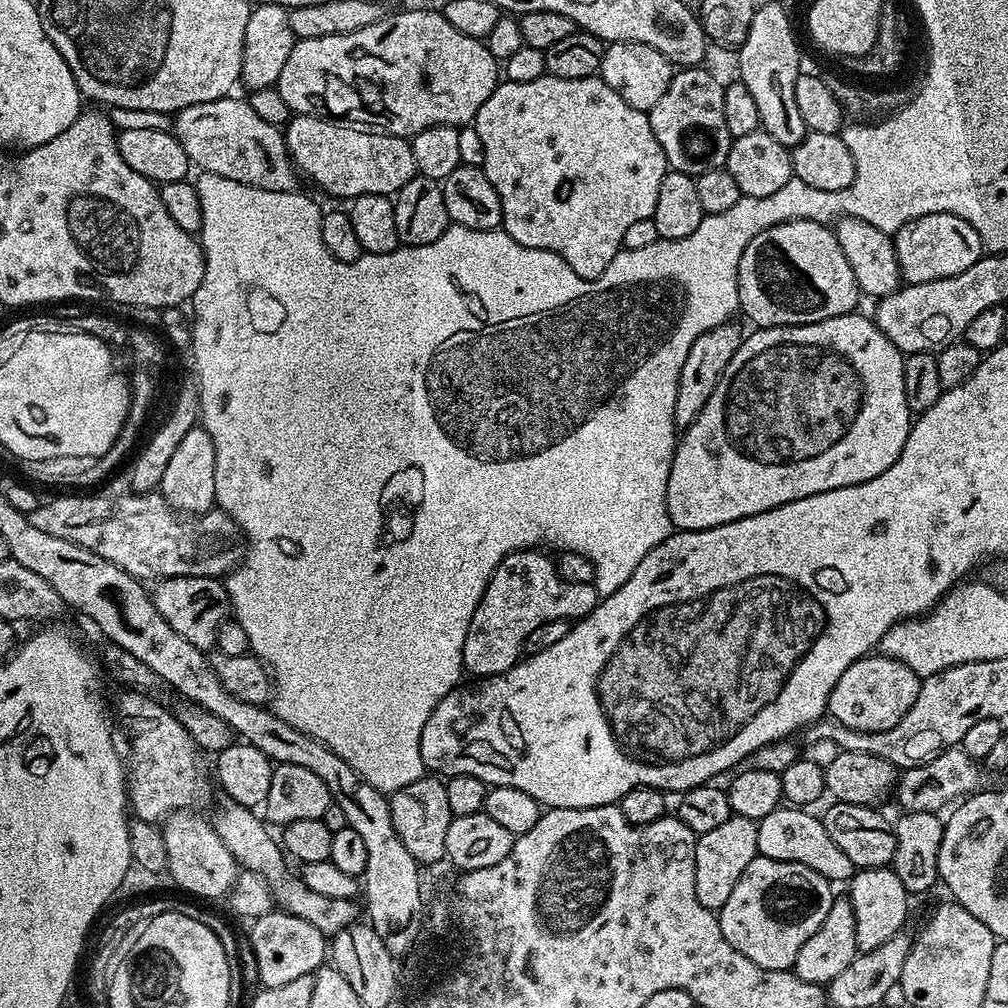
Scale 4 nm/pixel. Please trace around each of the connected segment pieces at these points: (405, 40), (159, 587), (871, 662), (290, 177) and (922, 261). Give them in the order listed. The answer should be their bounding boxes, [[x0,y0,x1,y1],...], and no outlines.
[[274,8,502,138],[152,576,230,652],[827,654,921,732],[174,95,298,192],[894,212,984,284]]

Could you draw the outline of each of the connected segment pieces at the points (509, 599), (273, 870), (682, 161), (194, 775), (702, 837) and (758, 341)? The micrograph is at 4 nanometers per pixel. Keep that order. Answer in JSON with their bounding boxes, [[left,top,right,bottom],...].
[[464,551,581,677],[213,804,356,936],[647,66,734,178],[120,690,214,825],[694,814,758,910],[668,311,914,532]]

